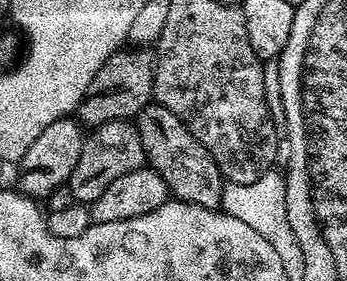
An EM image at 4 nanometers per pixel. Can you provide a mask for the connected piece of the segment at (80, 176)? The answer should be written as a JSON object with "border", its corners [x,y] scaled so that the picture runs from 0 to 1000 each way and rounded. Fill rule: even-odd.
{"border":[[[337,423],[268,456],[245,484],[231,573],[219,573],[219,601],[207,601],[196,662],[216,715],[256,730],[271,719],[334,630],[357,630],[357,616],[380,616],[380,601],[403,601],[421,580],[421,548],[398,484],[395,448],[383,434]]]}

